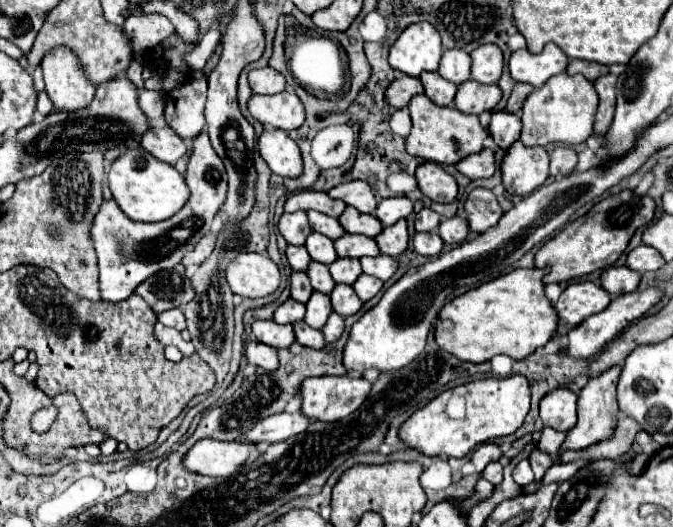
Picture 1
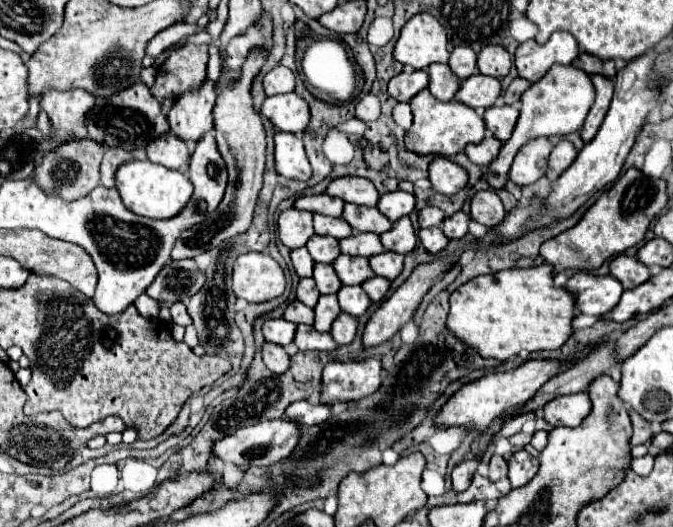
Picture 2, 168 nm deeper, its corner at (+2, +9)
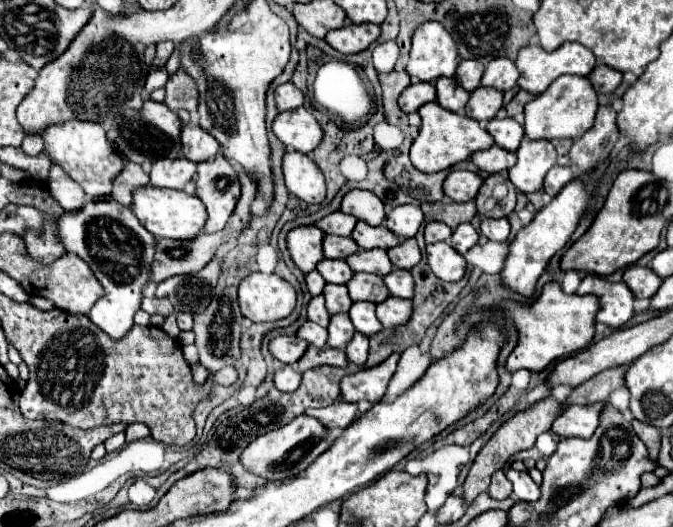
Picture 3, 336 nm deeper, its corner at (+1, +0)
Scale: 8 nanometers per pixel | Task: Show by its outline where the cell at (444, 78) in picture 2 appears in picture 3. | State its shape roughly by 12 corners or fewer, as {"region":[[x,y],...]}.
{"region":[[452,79],[436,81],[436,101],[458,113],[470,93]]}

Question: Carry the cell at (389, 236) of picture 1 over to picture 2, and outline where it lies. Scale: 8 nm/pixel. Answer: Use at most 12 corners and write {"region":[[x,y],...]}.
{"region":[[409,216],[381,234],[385,250],[411,252],[417,244]]}

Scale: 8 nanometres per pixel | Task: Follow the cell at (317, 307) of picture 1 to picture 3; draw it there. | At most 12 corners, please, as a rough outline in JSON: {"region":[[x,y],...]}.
{"region":[[348,313],[332,315],[328,347],[344,349],[354,329]]}

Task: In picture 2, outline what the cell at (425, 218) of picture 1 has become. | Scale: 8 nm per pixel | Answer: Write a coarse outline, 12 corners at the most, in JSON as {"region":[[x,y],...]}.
{"region":[[427,206],[419,212],[419,226],[433,228],[445,220],[443,210]]}

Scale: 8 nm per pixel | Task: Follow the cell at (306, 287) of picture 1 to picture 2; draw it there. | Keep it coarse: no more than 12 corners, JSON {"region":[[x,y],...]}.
{"region":[[303,278],[297,298],[315,308],[319,294],[313,278]]}

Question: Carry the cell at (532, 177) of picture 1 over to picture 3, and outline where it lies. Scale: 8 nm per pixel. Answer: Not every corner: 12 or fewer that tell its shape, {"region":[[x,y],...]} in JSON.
{"region":[[522,141],[508,171],[522,193],[540,191],[556,163],[550,141]]}

